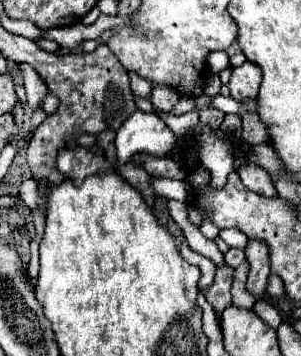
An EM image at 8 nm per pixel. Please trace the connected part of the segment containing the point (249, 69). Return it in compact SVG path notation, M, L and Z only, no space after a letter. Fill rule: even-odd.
M243 62L241 66L231 70L231 82L229 90L235 100L245 100L245 98L255 98L259 92L263 72L257 64L253 62Z

